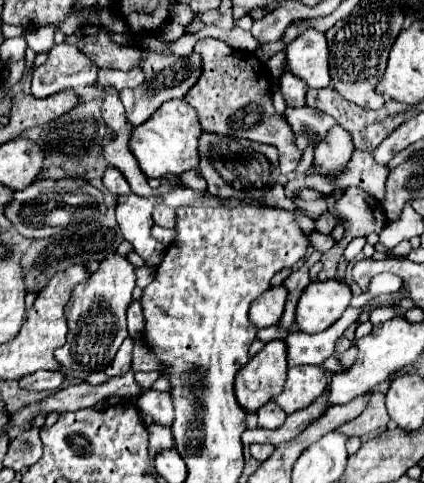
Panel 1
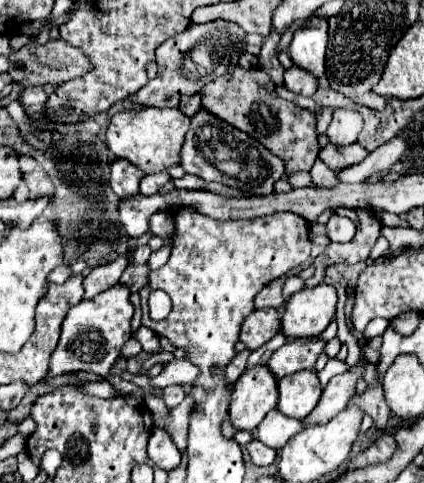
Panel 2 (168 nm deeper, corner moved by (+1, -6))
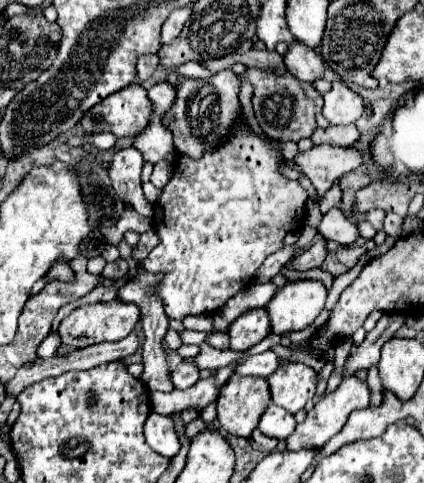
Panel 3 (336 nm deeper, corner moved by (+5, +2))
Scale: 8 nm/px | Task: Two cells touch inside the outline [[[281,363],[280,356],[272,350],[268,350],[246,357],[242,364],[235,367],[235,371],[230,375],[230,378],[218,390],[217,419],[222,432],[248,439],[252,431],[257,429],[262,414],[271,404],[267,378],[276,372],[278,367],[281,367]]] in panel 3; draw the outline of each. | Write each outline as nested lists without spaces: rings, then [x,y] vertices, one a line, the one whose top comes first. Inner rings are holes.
[[[268,350],[246,357],[239,366],[235,367],[237,375],[241,376],[259,376],[267,379],[278,367],[281,367],[282,360],[276,352]]]
[[[235,371],[218,390],[217,419],[222,432],[233,434],[245,439],[257,429],[260,418],[265,409],[271,404],[271,394],[267,379],[259,376],[241,376]]]

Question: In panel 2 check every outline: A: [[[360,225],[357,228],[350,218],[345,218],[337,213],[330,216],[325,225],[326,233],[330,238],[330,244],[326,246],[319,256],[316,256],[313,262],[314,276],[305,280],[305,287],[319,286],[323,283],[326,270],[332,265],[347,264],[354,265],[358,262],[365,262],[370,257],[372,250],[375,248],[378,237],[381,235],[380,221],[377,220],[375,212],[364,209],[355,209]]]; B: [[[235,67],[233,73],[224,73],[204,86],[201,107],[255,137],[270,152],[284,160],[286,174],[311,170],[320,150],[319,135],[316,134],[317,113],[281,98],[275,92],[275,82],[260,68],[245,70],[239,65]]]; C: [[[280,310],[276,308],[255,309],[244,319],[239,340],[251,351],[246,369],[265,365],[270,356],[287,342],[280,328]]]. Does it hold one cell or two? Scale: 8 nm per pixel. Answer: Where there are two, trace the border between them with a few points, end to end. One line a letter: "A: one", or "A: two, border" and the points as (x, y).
A: two, border (357, 228), (347, 242), (330, 243)
B: one
C: two, border (280, 331), (265, 342), (251, 351)

